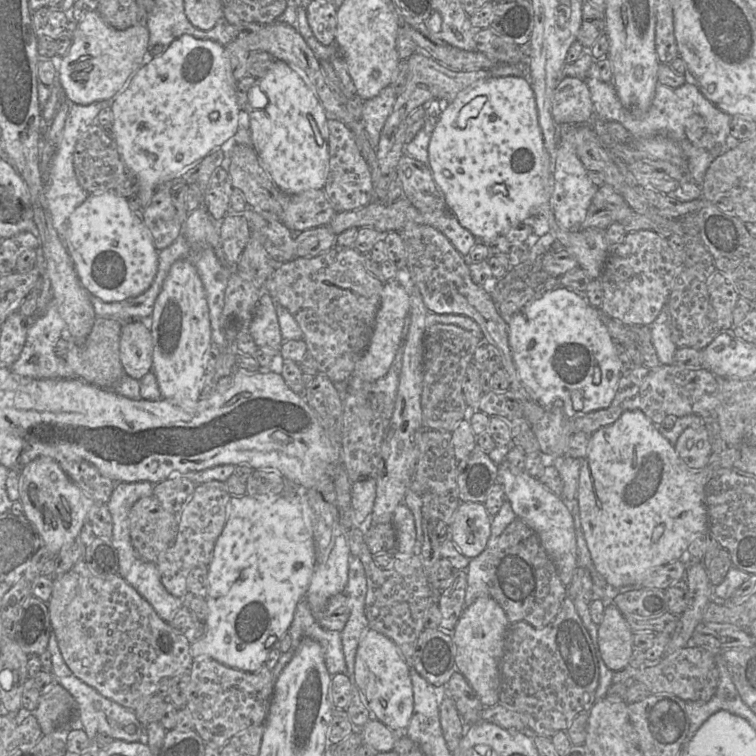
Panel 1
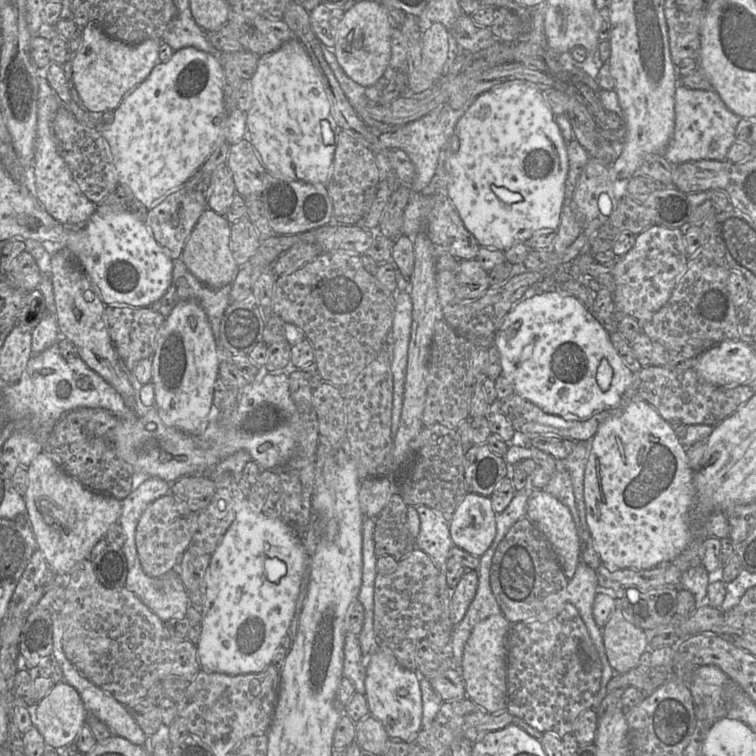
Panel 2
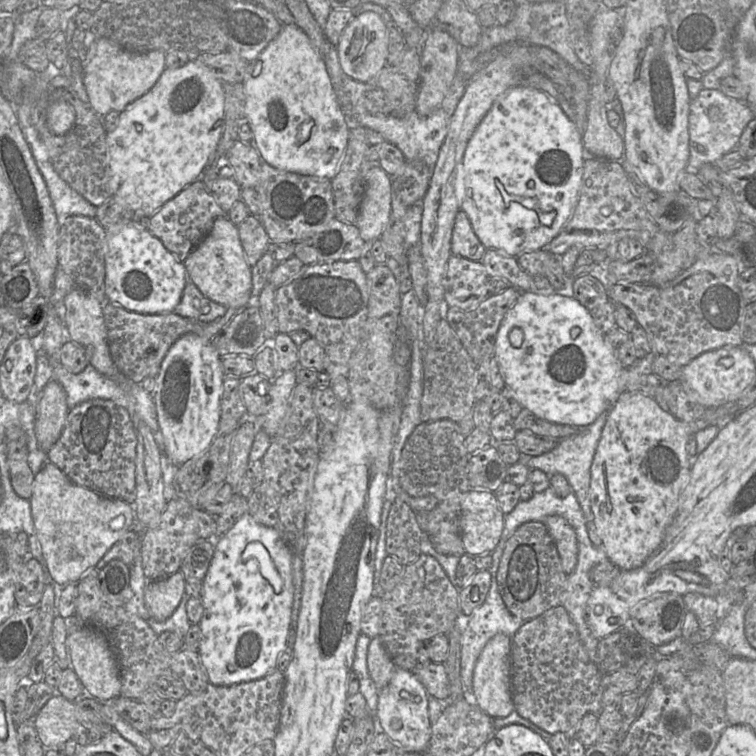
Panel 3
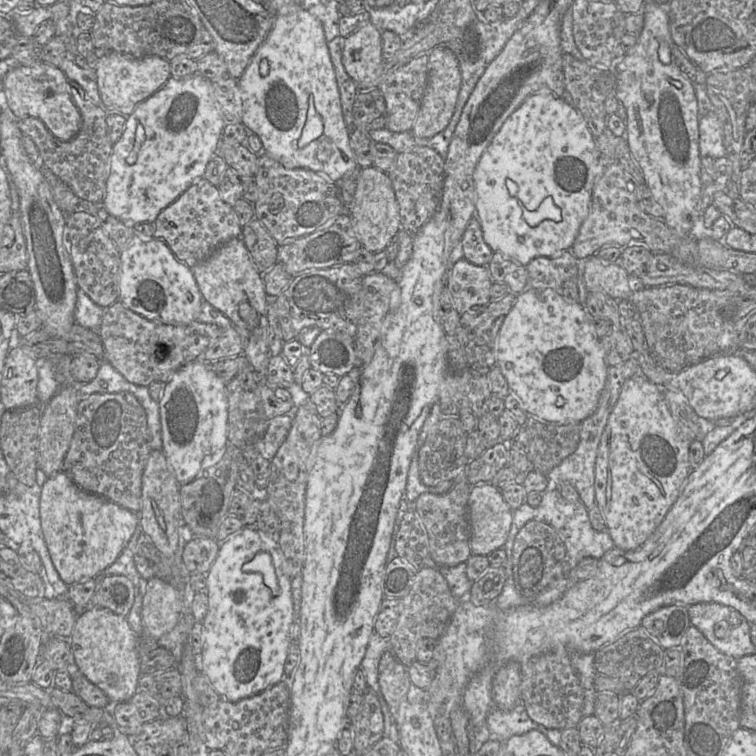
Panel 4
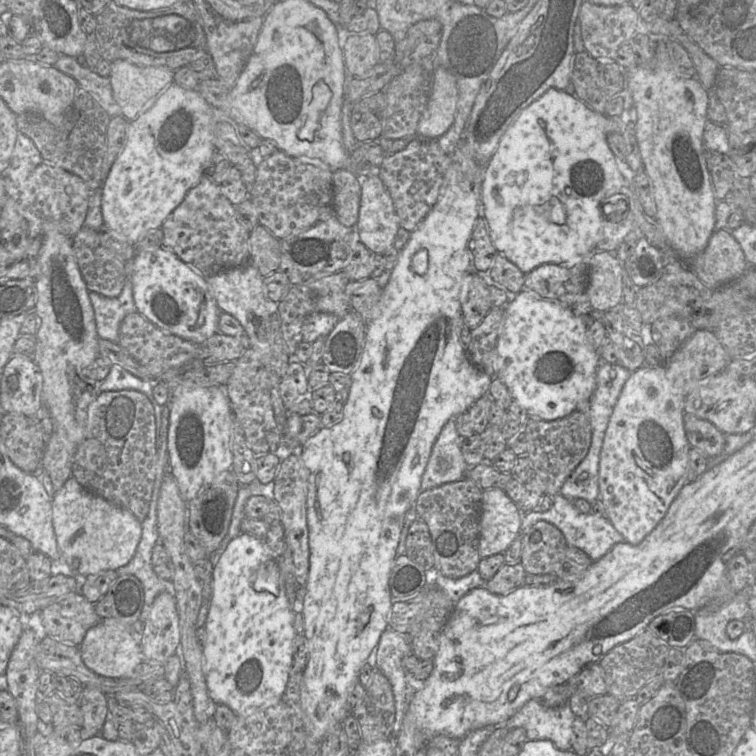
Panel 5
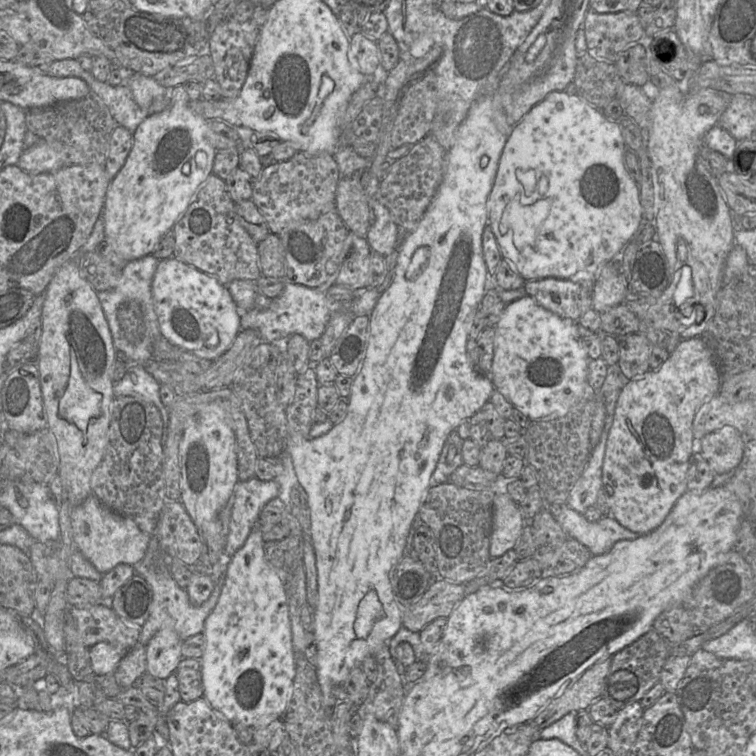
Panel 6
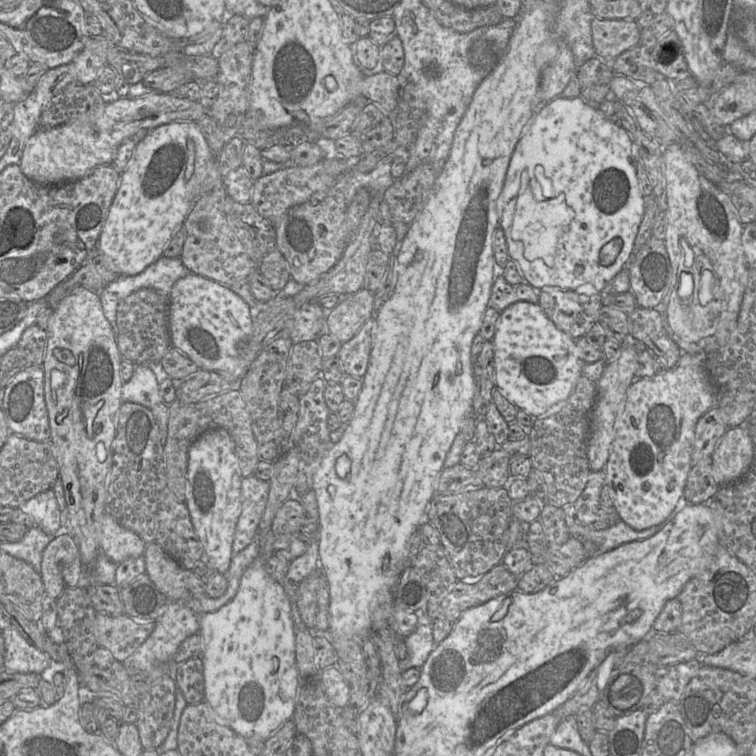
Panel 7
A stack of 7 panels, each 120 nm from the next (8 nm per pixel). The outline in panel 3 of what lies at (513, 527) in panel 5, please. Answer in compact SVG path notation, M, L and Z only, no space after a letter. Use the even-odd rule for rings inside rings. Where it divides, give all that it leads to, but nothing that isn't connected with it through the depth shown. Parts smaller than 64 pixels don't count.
M470 489L460 504L459 528L465 552L471 556L491 554L496 548L504 527L505 514L501 511L494 492Z

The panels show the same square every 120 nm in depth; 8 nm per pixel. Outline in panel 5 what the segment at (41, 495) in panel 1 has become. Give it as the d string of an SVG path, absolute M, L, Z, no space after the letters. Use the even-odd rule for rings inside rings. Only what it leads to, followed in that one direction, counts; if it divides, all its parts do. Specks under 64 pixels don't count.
M73 477L52 496L52 522L61 557L79 577L126 565L142 534L141 522L131 512L86 490Z

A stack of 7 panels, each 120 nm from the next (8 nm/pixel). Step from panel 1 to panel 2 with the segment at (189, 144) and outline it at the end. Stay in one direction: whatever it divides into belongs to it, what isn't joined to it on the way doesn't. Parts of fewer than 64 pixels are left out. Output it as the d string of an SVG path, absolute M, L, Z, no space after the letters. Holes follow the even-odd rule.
M185 47L176 50L171 59L167 62L158 62L145 80L138 84L131 90L121 101L119 106L114 110L114 121L111 124L100 123L96 128L100 131L101 135L106 139L110 153L115 166L118 182L127 185L132 191L133 195L149 210L159 199L169 194L173 188L184 187L184 183L190 176L197 170L201 169L202 165L210 154L223 142L234 144L243 138L247 127L247 114L236 108L230 112L225 109L224 100L224 68L218 60L217 55L199 50L194 47Z

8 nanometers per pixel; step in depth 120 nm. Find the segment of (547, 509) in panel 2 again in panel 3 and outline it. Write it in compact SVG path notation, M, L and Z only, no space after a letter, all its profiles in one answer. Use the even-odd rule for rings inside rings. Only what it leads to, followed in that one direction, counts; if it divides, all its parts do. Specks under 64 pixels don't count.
M558 515L547 516L544 524L555 542L564 572L567 575L571 574L578 558L578 543L574 529Z

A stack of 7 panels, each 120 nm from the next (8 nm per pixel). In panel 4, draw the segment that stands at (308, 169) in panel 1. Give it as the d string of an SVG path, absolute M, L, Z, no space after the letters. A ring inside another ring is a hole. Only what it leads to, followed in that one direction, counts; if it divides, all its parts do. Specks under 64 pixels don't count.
M307 10L274 15L273 27L238 79L238 87L241 122L249 132L258 135L265 154L285 168L309 169L333 182L355 176L361 169L350 146L350 130L343 118L336 74L322 23Z

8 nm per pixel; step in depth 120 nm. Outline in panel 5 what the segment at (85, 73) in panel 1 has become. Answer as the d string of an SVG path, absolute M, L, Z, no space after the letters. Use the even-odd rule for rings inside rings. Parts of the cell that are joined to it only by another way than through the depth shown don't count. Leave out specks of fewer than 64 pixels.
M116 60L111 63L109 80L113 96L119 107L121 115L128 121L137 118L150 105L157 96L174 82L174 71L163 66L139 66L124 60Z

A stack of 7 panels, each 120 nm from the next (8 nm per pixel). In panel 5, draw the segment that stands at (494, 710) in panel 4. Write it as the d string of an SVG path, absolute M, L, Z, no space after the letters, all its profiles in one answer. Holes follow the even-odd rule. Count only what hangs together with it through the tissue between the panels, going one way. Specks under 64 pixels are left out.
M542 701L526 702L502 726L523 728L528 740L550 740L560 750L571 750L571 728L575 715L569 704L545 706Z

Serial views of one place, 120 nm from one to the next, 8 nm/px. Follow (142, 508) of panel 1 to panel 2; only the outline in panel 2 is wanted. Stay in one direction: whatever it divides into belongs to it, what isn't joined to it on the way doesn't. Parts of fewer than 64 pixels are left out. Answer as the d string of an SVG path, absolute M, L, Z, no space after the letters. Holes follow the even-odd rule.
M173 494L153 501L142 513L135 534L137 553L144 572L153 578L160 578L177 570L180 558L190 546L196 528L197 512Z

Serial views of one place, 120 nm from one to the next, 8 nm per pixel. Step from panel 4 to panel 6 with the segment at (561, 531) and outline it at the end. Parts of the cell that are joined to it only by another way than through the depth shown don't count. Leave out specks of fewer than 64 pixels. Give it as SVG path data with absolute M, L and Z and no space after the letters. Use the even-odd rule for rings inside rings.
M563 506L562 512L556 517L568 537L583 544L593 556L609 552L620 540L635 540L640 537L623 527L613 517L603 517L590 522L570 506Z

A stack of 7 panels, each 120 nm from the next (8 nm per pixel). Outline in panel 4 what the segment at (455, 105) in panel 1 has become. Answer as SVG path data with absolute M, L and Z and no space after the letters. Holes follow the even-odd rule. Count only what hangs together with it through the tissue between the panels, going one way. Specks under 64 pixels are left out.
M536 93L529 96L505 120L498 133L482 154L474 171L476 192L475 217L478 218L481 224L485 243L493 252L501 253L525 267L536 257L552 256L554 253L571 250L580 227L589 213L593 187L600 173L601 154L596 146L595 138L591 134L584 118L573 104L567 103L562 97L557 97L552 93Z

